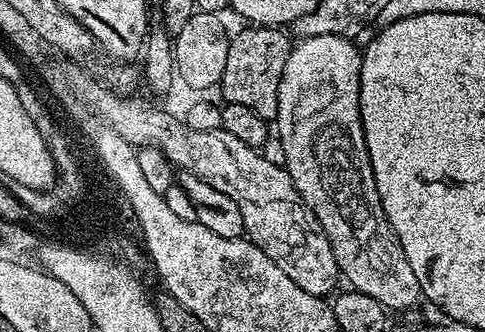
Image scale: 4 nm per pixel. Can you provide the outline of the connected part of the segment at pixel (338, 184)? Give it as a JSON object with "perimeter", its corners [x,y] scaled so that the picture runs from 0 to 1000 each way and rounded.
{"perimeter":[[[652,105],[649,111],[625,111],[608,120],[598,142],[598,163],[594,178],[586,190],[586,214],[581,217],[581,235],[577,238],[577,274],[573,277],[573,346],[569,355],[569,380],[573,377],[573,425],[581,434],[581,473],[579,482],[586,488],[586,503],[594,515],[594,527],[602,539],[602,551],[610,563],[610,575],[619,587],[619,599],[637,630],[639,642],[660,672],[660,684],[668,696],[668,708],[680,723],[680,741],[685,744],[685,768],[693,768],[693,792],[697,795],[699,825],[709,837],[711,855],[724,870],[738,870],[751,889],[767,889],[767,901],[775,901],[775,913],[784,913],[800,937],[812,937],[812,931],[845,931],[860,907],[872,904],[870,867],[866,852],[858,840],[858,816],[849,816],[849,801],[841,792],[841,780],[833,768],[833,744],[825,744],[825,720],[808,696],[808,684],[800,672],[800,660],[792,648],[792,623],[784,611],[784,575],[775,575],[775,539],[767,527],[767,491],[759,479],[759,443],[751,431],[751,383],[746,380],[746,361],[742,358],[742,202],[746,199],[746,163],[740,139],[730,139],[732,127],[718,111],[695,111],[693,105]]]}

